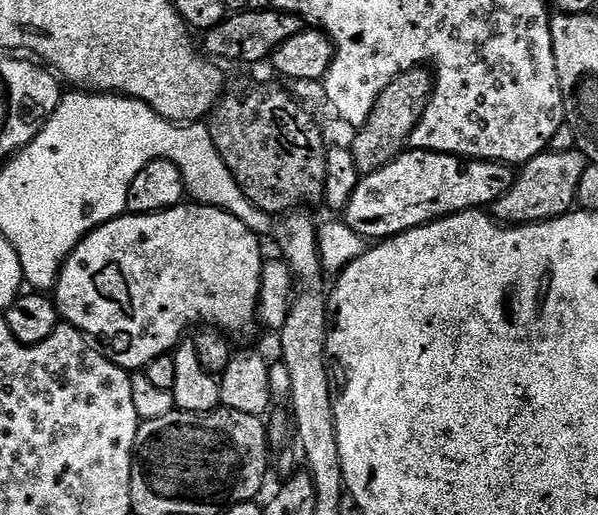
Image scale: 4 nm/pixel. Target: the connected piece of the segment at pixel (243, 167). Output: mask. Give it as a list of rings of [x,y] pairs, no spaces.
[[[238,82],[229,90],[230,87],[214,103],[208,129],[216,152],[220,152],[240,192],[244,192],[252,205],[271,216],[297,211],[301,202],[319,201],[324,192],[328,146],[322,143],[322,134],[309,112],[284,87],[273,86],[270,82]]]

